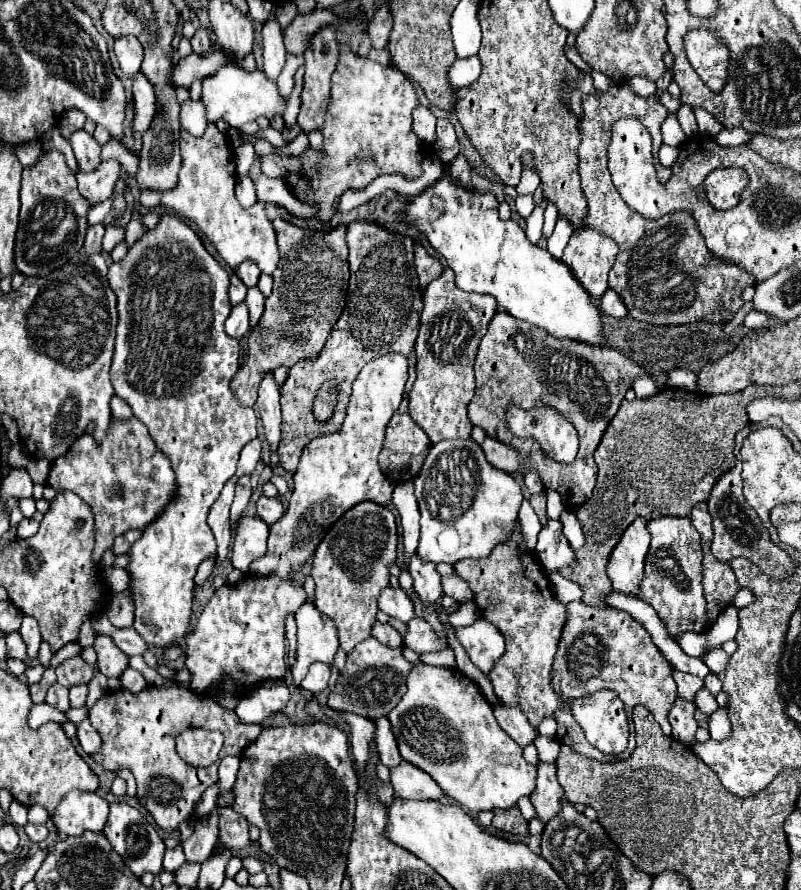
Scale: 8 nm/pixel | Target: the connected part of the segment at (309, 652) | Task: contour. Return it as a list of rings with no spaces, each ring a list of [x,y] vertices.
[[[305,603],[295,611],[297,619],[297,663],[293,665],[293,685],[299,687],[311,663],[333,663],[339,649],[337,627],[327,615],[321,615],[313,603]]]

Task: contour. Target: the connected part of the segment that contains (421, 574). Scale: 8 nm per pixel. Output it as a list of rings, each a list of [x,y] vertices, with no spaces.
[[[417,553],[409,561],[409,573],[413,577],[415,591],[423,603],[435,603],[441,595],[441,575],[437,563],[425,563]]]

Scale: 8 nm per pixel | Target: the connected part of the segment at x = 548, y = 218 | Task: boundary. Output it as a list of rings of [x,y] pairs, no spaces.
[[[549,203],[547,205],[547,211],[545,211],[545,225],[543,225],[543,237],[547,239],[549,235],[551,235],[551,231],[553,231],[553,227],[555,227],[555,221],[557,221],[557,209]]]

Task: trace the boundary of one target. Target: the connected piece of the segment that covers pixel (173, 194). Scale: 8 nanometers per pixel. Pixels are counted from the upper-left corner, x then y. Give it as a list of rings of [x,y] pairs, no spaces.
[[[209,123],[201,137],[181,131],[181,157],[183,165],[179,171],[179,183],[165,193],[141,191],[141,205],[175,211],[177,215],[195,221],[231,269],[237,269],[245,259],[251,259],[263,273],[271,275],[279,263],[277,233],[265,215],[263,203],[249,209],[239,205],[235,197],[235,157],[229,137],[221,133],[215,123]]]

